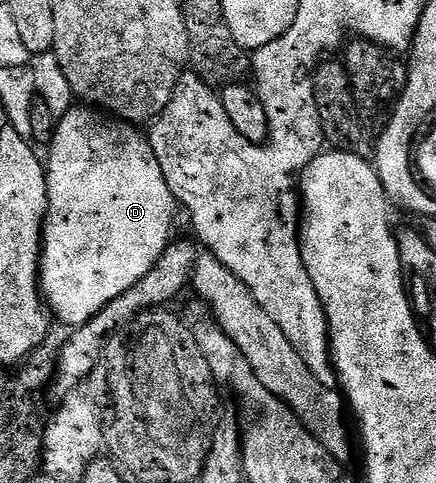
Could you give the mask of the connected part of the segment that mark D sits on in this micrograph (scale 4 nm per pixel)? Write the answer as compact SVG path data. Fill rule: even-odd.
M72 107L67 114L58 118L55 126L55 137L51 140L49 152L45 157L45 168L47 171L47 220L43 223L43 247L41 250L41 293L45 298L46 308L50 316L55 317L63 325L78 327L93 319L101 307L105 307L121 291L129 291L137 279L145 279L149 271L153 271L153 263L161 259L161 255L173 240L171 234L171 216L177 210L175 197L169 191L169 183L161 171L161 163L157 163L157 155L153 151L150 140L143 137L138 128L129 125L125 121L120 121L102 111L96 111L91 107Z

